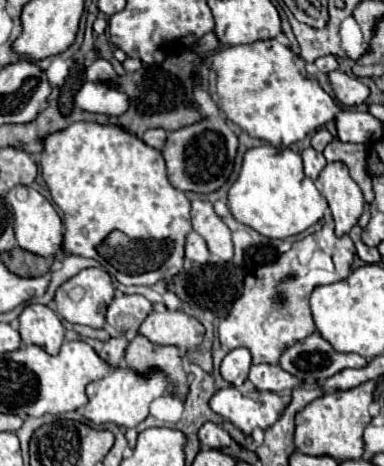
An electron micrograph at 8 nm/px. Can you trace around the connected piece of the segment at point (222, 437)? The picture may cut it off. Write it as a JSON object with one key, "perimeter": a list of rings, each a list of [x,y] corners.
{"perimeter":[[[205,423],[201,429],[199,429],[199,441],[211,449],[221,449],[221,447],[227,447],[233,439],[229,437],[229,433],[225,429],[221,429],[219,425],[215,423]]]}

